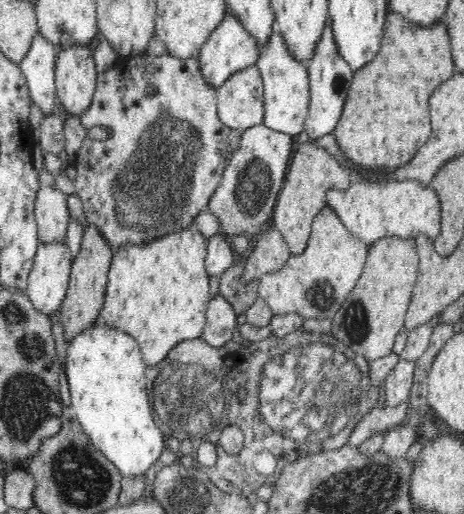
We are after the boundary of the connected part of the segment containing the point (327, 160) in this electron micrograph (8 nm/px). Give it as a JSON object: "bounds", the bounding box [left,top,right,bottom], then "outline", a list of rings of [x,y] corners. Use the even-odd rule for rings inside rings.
{"bounds":[271,142,354,256],"outline":[[[312,142],[297,145],[292,156],[288,174],[277,196],[271,223],[283,235],[290,254],[297,256],[307,248],[315,216],[327,206],[327,191],[345,191],[354,177],[321,145]]]}

